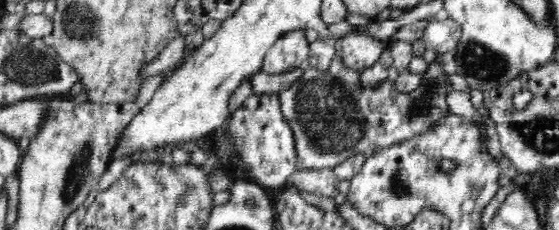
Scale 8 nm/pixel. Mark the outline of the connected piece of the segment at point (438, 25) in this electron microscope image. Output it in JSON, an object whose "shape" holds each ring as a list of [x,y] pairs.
{"shape":[[[440,16],[430,21],[421,39],[425,43],[425,49],[441,55],[456,50],[461,33],[460,23],[447,16]]]}

